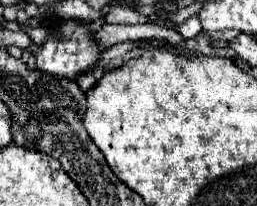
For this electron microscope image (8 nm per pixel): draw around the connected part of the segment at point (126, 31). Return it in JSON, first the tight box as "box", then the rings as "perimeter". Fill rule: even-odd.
{"box":[92,25,184,47],"perimeter":[[[102,25],[96,33],[92,33],[92,39],[100,47],[112,47],[116,43],[124,41],[136,41],[136,39],[162,39],[168,41],[170,45],[178,45],[184,41],[184,37],[166,27],[156,27],[156,25]]]}

